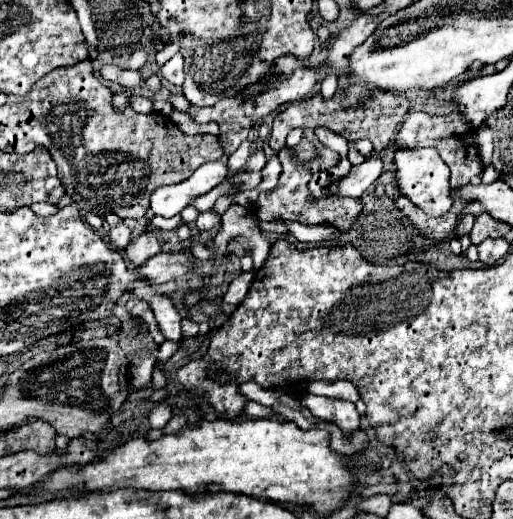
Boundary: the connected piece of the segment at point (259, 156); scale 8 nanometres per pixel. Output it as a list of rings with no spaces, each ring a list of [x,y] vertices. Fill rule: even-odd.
[[[256,150],[256,152],[250,156],[250,160],[248,160],[246,172],[260,172],[260,170],[264,168],[264,164],[266,164],[264,152],[262,152],[262,150]]]

